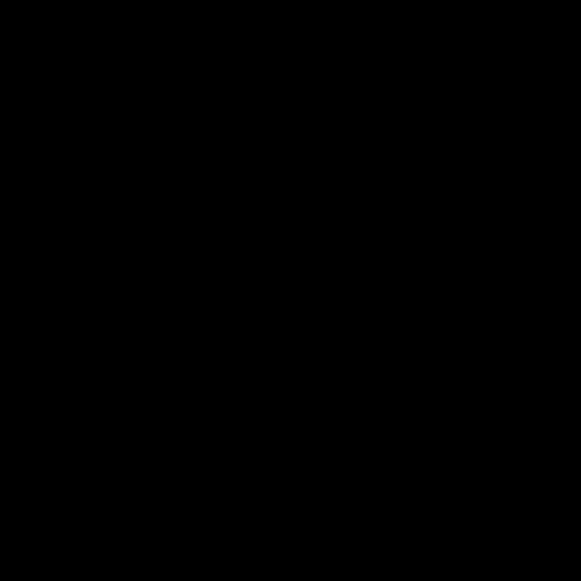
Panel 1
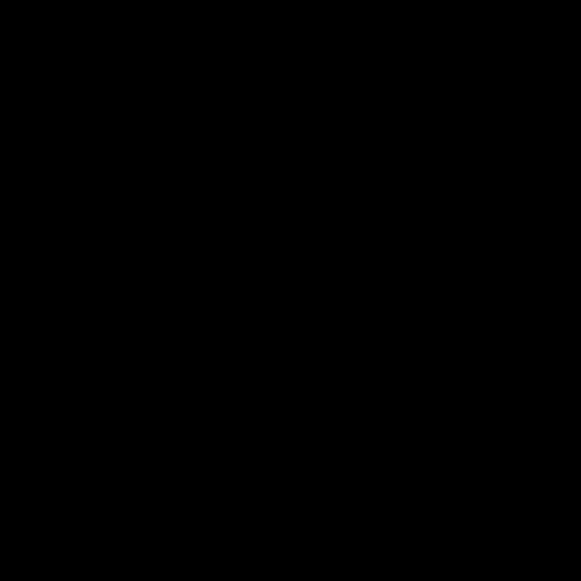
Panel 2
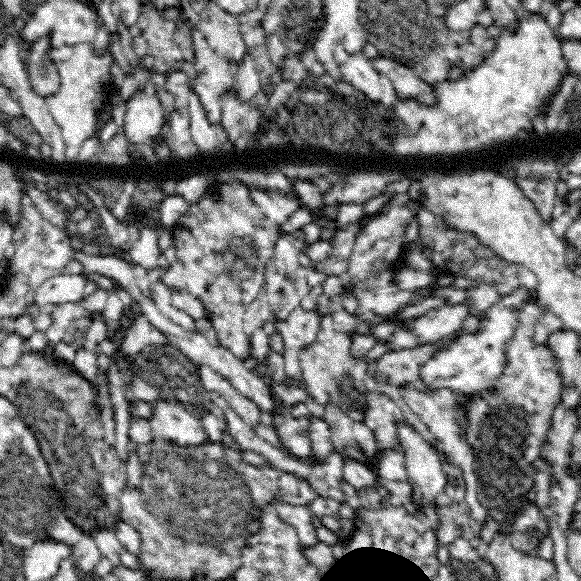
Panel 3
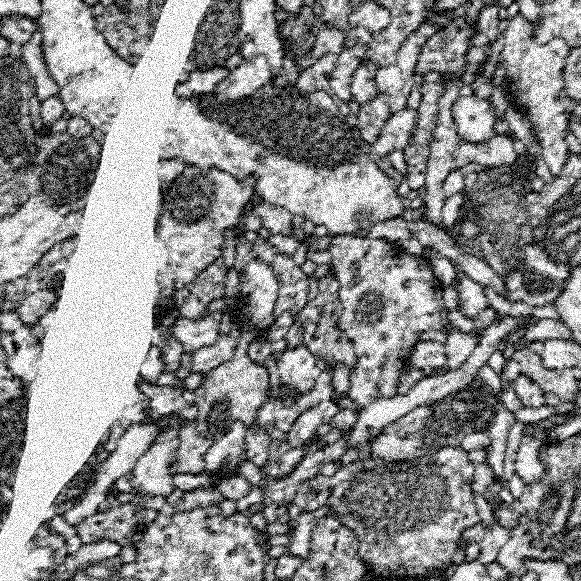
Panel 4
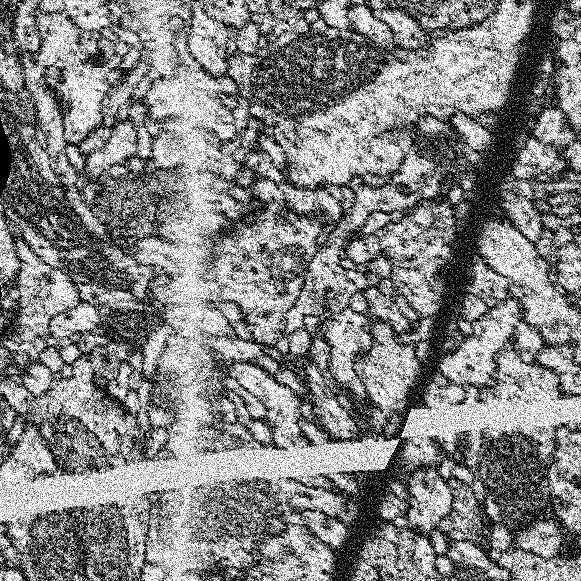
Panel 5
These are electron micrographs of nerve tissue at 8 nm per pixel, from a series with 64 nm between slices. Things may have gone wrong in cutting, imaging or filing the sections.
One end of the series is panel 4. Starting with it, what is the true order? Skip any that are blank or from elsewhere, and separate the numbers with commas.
4, 3, 5

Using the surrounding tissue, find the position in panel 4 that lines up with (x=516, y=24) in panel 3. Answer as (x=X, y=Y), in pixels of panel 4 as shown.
(x=76, y=4)

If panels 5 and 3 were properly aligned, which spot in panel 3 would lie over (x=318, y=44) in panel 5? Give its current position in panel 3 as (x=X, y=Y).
(x=315, y=105)

